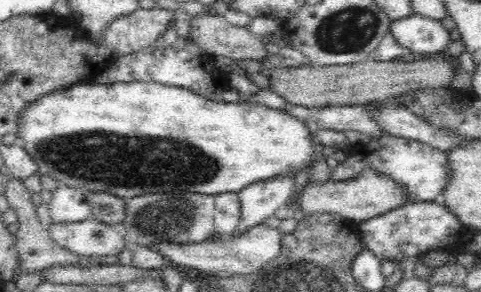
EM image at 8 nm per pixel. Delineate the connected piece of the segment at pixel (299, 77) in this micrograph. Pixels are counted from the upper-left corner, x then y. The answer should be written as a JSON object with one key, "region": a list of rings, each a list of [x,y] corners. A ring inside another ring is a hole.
{"region":[[[446,59],[411,60],[368,60],[351,65],[319,67],[281,68],[265,72],[269,77],[271,92],[275,92],[287,102],[287,105],[299,105],[307,108],[329,107],[331,105],[365,105],[395,99],[421,89],[440,89],[451,84],[454,79],[454,65]]]}

